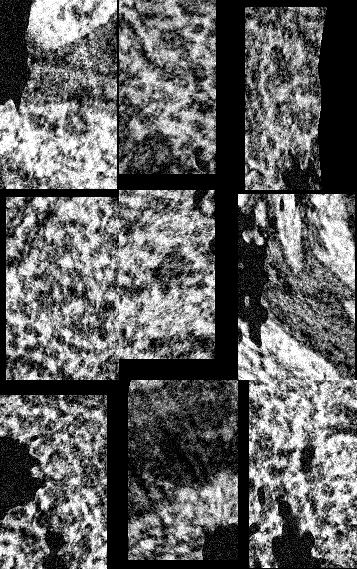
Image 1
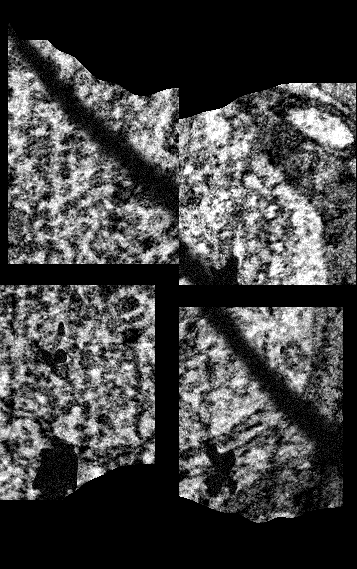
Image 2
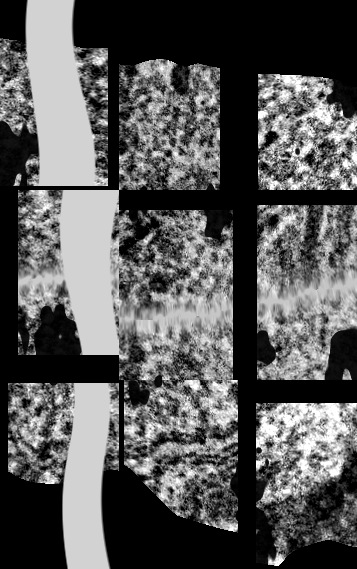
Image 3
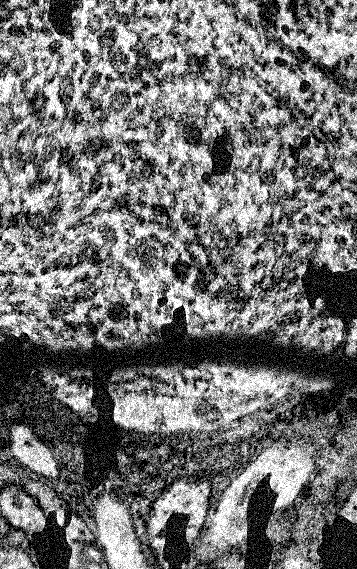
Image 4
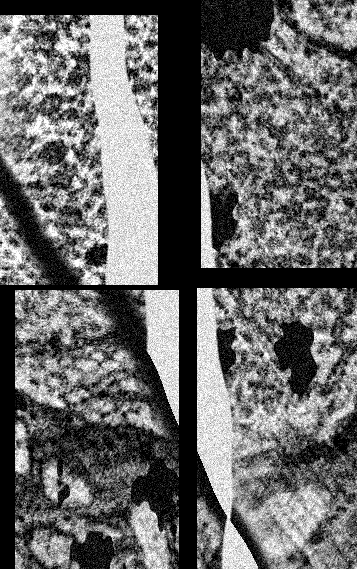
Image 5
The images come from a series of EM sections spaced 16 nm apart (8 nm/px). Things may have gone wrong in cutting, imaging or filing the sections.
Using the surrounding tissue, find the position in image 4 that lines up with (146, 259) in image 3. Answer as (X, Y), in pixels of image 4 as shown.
(168, 242)

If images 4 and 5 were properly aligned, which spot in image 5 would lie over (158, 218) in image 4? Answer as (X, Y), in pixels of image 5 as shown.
(67, 219)

